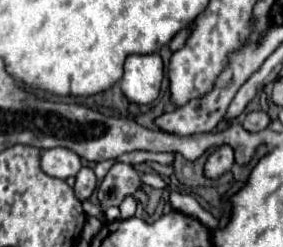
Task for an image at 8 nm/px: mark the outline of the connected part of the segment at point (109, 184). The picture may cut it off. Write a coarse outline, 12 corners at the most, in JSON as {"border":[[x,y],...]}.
{"border":[[115,162],[97,196],[101,208],[119,206],[144,185],[164,189],[156,173],[140,174]]}

